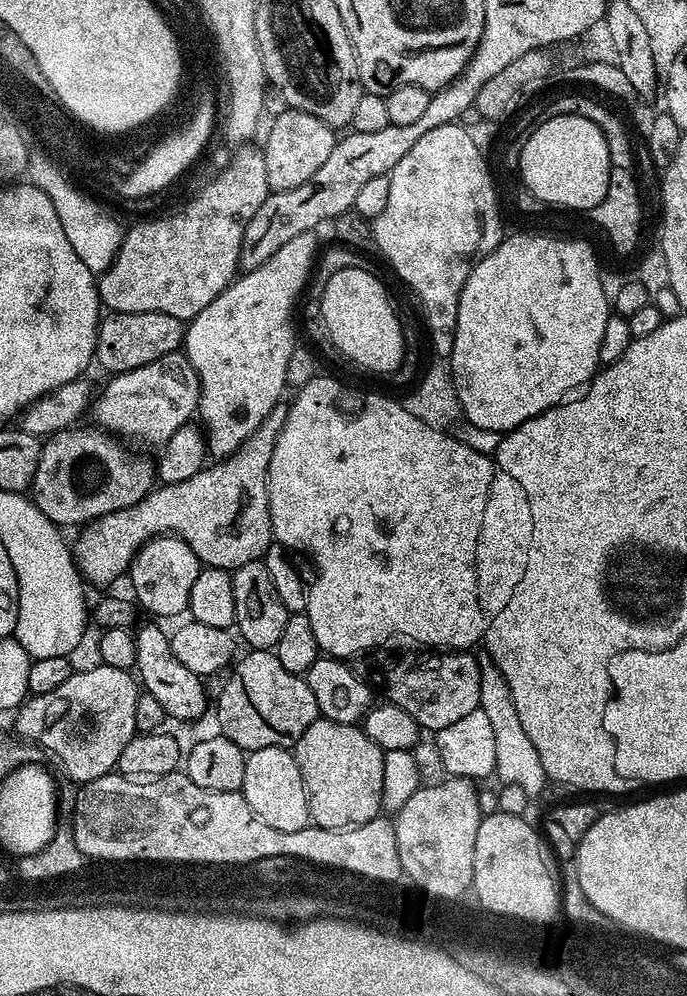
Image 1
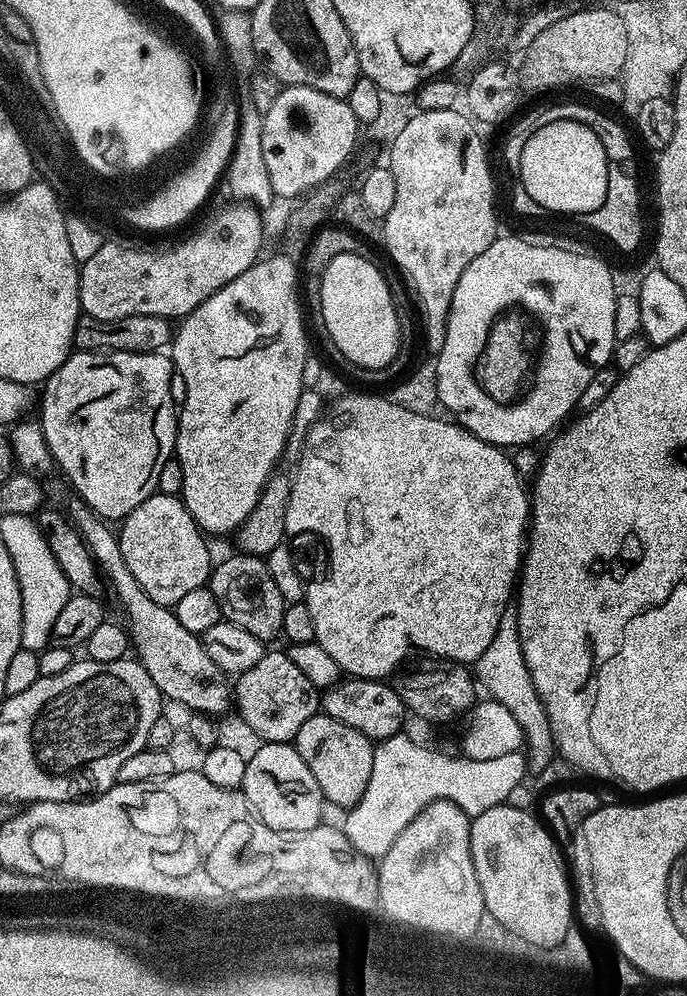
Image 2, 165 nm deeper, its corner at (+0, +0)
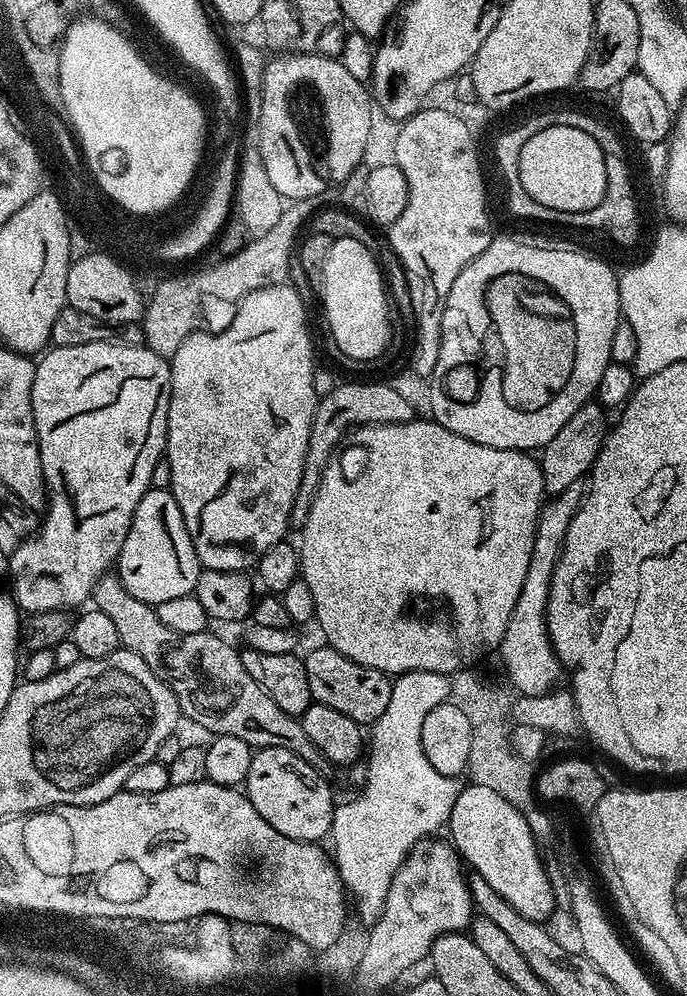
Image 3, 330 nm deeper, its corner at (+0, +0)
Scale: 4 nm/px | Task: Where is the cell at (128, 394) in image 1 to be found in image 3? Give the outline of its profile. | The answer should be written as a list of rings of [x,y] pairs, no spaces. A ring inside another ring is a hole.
[[[99,340],[98,342],[90,342],[86,346],[66,346],[65,348],[52,346],[35,361],[35,366],[36,373],[32,387],[32,413],[38,434],[38,446],[42,454],[44,484],[48,487],[48,503],[36,535],[21,539],[17,543],[20,545],[13,550],[12,556],[7,557],[7,575],[12,576],[12,585],[10,585],[12,598],[16,601],[16,607],[24,614],[46,611],[63,612],[73,610],[72,608],[76,607],[76,609],[79,609],[81,607],[79,604],[91,597],[94,586],[111,569],[108,567],[111,564],[113,567],[119,561],[122,542],[126,542],[126,534],[130,530],[134,510],[138,510],[138,502],[142,502],[142,498],[152,487],[154,466],[158,466],[158,462],[166,452],[168,407],[172,393],[172,369],[169,361],[152,351],[151,348],[139,344],[121,344],[111,340]]]

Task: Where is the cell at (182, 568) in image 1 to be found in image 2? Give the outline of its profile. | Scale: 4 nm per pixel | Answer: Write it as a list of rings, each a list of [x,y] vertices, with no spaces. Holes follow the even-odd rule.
[[[157,491],[150,498],[146,498],[142,506],[130,510],[130,514],[119,525],[118,535],[122,558],[126,558],[130,574],[138,578],[138,586],[142,586],[142,590],[146,590],[146,594],[150,594],[154,602],[174,606],[184,595],[190,594],[190,590],[198,590],[207,585],[214,567],[214,559],[212,560],[211,554],[208,553],[209,541],[194,522],[190,510],[186,510],[180,496],[167,496]]]

